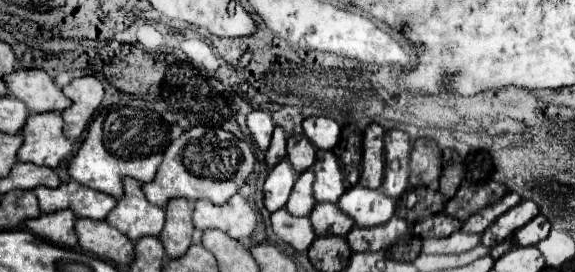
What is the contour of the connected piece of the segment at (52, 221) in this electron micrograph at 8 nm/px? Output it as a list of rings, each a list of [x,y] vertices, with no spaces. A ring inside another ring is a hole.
[[[70,209],[42,213],[36,219],[24,221],[28,231],[60,247],[74,247],[78,243],[78,237],[74,233],[74,223],[76,223],[76,215]]]

